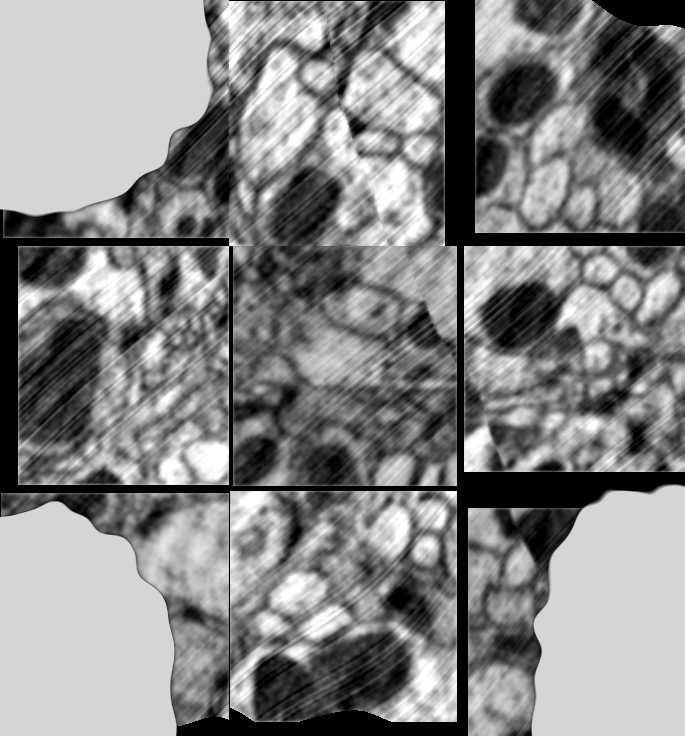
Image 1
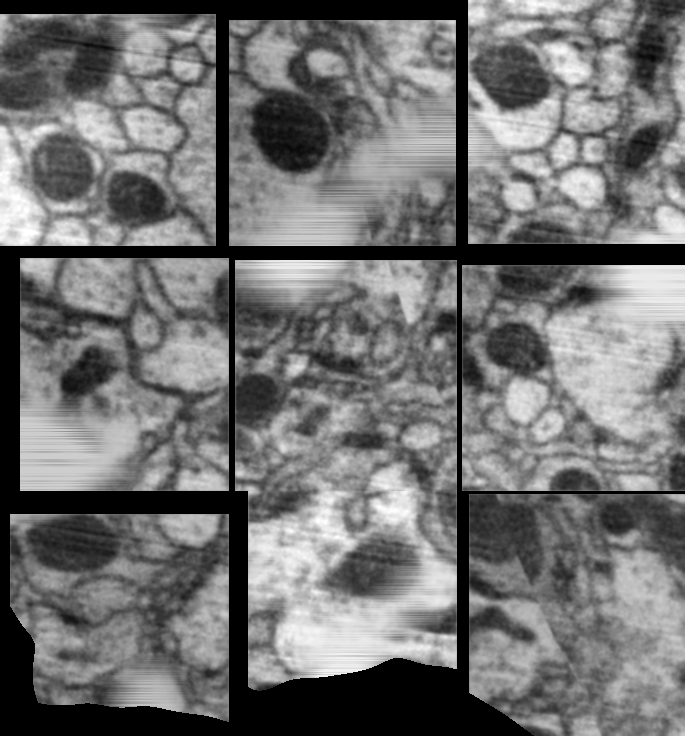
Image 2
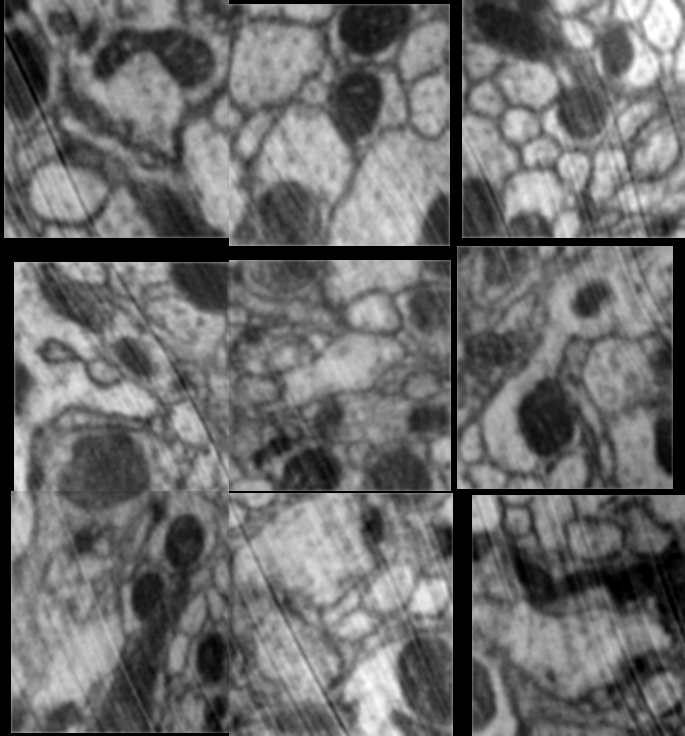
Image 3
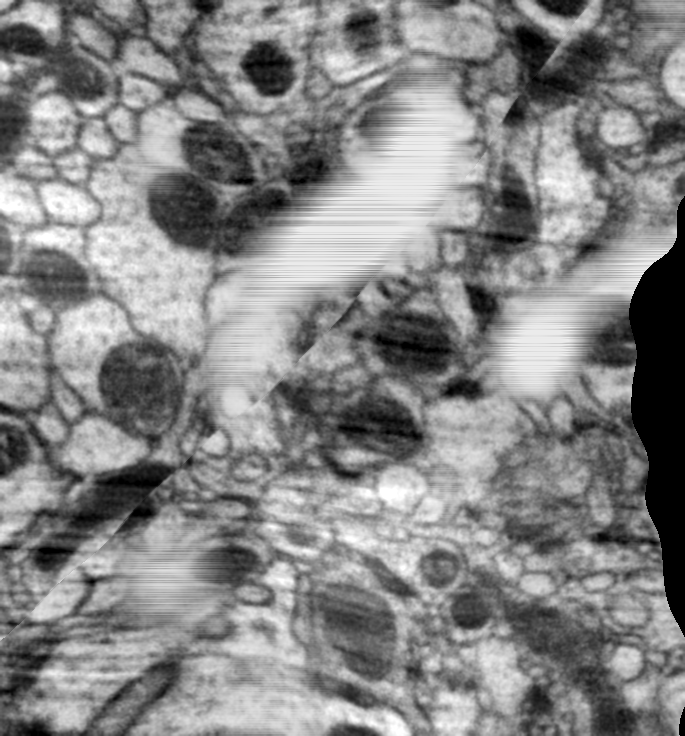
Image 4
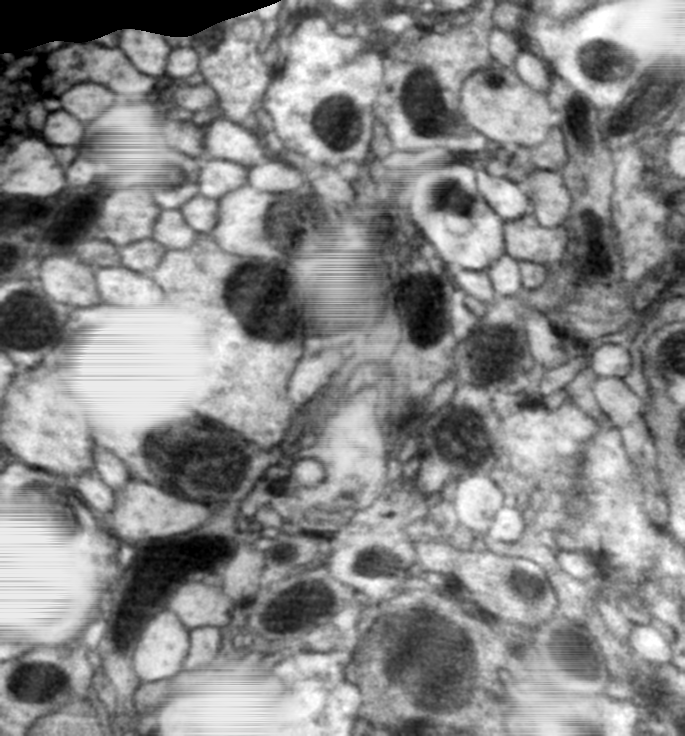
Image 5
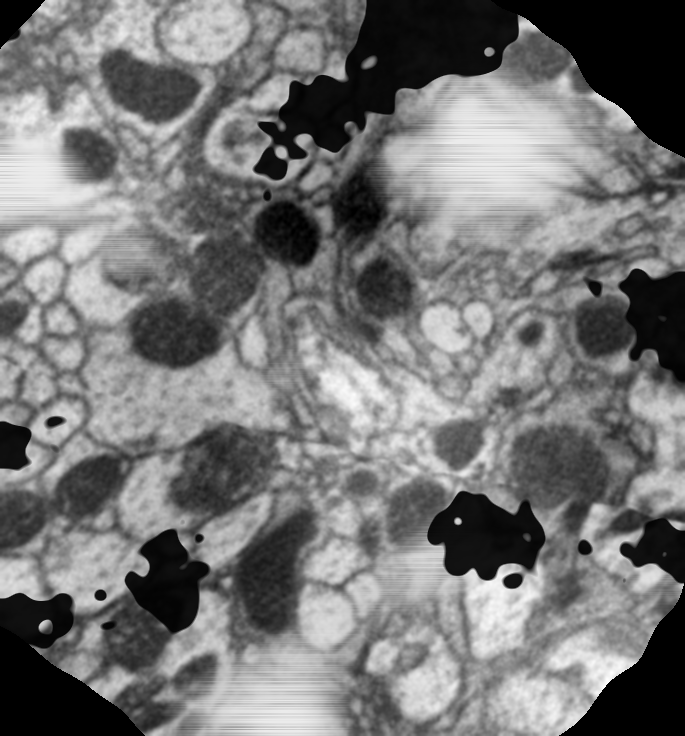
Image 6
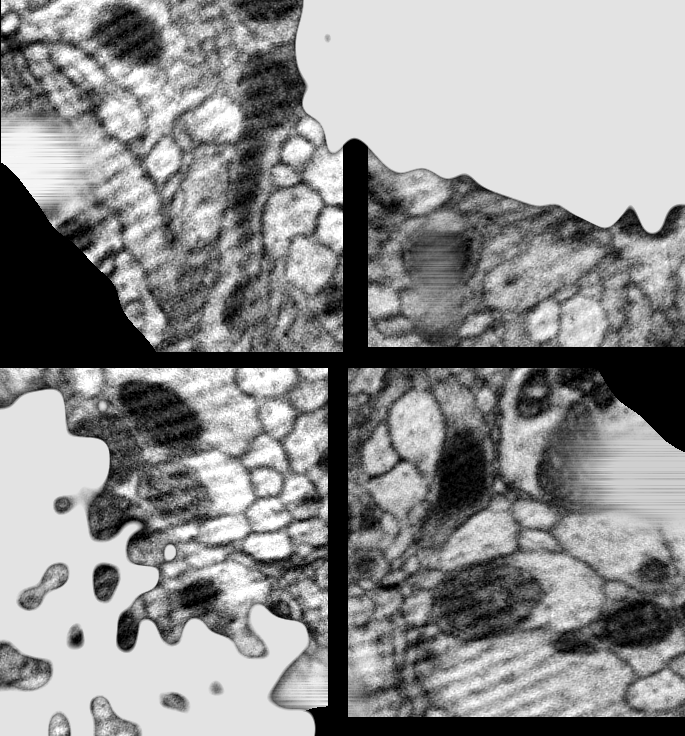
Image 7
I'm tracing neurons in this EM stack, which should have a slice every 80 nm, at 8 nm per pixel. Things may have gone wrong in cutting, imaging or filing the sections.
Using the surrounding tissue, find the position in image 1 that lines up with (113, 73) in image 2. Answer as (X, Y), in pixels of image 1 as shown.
(607, 157)

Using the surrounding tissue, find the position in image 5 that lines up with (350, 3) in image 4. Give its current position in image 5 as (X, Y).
(413, 74)

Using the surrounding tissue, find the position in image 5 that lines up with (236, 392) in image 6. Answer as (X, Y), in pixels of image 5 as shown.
(258, 392)

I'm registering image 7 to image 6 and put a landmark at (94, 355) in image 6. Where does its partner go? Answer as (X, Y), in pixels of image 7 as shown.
(246, 439)

